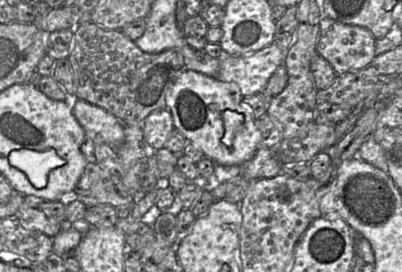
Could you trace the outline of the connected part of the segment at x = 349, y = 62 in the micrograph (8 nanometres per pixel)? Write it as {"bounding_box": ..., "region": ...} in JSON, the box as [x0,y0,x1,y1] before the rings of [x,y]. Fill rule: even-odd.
{"bounding_box":[316,17,376,75],"region":[[[322,17],[316,53],[325,58],[338,75],[369,66],[376,53],[376,38],[367,28]]]}

